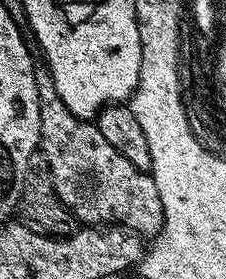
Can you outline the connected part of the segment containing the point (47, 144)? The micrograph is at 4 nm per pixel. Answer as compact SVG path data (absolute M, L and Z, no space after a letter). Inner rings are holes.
M41 65L36 68L35 85L41 98L41 108L39 109L41 141L39 151L40 154L44 155L49 166L49 172L55 185L55 193L63 201L65 208L77 218L78 224L116 225L142 237L148 237L148 235L160 236L165 226L163 201L159 201L159 189L155 189L152 174L131 165L131 161L127 161L127 157L123 157L123 153L119 153L119 149L115 149L115 145L111 145L111 141L107 141L107 137L103 137L103 133L99 133L96 122L77 119L75 113L71 113L71 109L67 109L67 105L63 105L63 101L53 84L53 78L49 76L48 67ZM89 171L97 177L97 189L93 193L91 201L85 201L83 193L79 193L81 191L79 175L89 173Z

